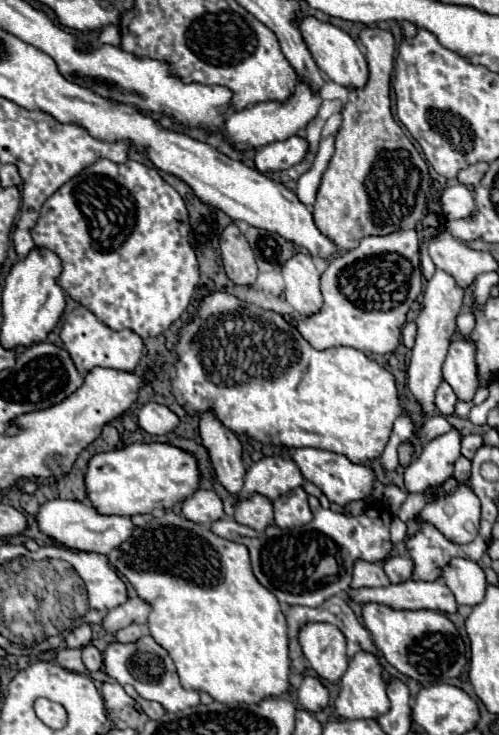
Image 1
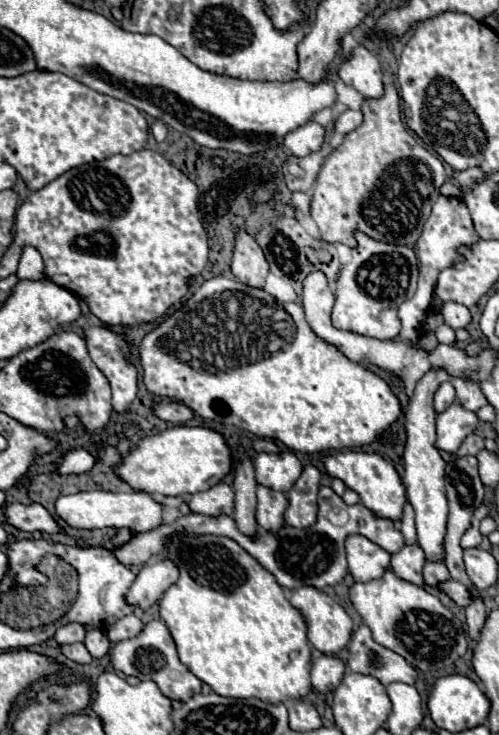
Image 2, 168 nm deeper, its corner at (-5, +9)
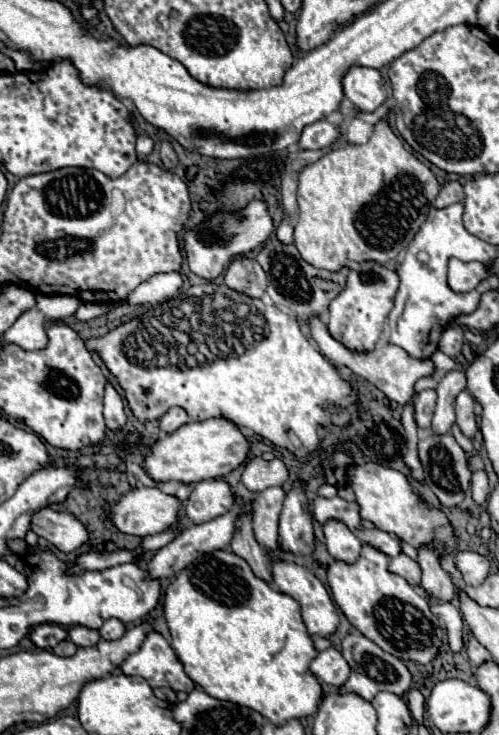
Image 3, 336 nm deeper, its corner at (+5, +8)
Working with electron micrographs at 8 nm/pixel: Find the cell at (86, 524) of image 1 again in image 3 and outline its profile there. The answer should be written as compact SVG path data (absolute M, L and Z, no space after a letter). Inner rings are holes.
M133 488L129 490L115 506L111 506L111 520L113 524L125 532L125 534L135 534L139 538L145 536L153 536L153 534L161 534L169 528L173 528L177 524L179 518L179 510L183 508L183 502L171 494L161 492L159 488Z

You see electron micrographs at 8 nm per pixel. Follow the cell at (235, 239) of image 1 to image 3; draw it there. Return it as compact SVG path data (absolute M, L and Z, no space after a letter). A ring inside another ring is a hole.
M237 258L225 272L225 284L245 296L261 298L267 288L267 278L257 260Z

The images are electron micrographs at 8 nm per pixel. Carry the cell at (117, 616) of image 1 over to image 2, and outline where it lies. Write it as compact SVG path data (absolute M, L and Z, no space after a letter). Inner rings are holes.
M159 559L155 563L149 563L139 571L139 575L137 575L135 583L129 587L125 599L135 609L147 611L177 581L177 577L179 577L179 571L173 565L173 561Z

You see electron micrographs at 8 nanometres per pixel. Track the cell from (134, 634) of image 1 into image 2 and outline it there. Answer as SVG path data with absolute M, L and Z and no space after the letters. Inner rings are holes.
M131 613L131 615L125 615L123 619L119 619L117 623L113 623L109 629L107 629L107 637L117 643L117 641L123 641L123 639L131 639L131 637L137 637L143 629L143 621Z

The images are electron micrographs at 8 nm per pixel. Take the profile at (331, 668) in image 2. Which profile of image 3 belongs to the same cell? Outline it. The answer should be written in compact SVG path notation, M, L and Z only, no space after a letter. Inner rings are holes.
M327 648L311 662L311 672L329 686L341 686L347 682L351 668L339 650Z

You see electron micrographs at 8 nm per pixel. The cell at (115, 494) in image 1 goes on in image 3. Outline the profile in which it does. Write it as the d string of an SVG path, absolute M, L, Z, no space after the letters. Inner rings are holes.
M209 418L203 422L189 422L181 426L177 432L167 434L165 438L157 440L151 454L145 458L143 466L147 474L157 482L179 480L179 482L201 482L209 478L223 478L241 466L247 460L251 442L227 418Z

